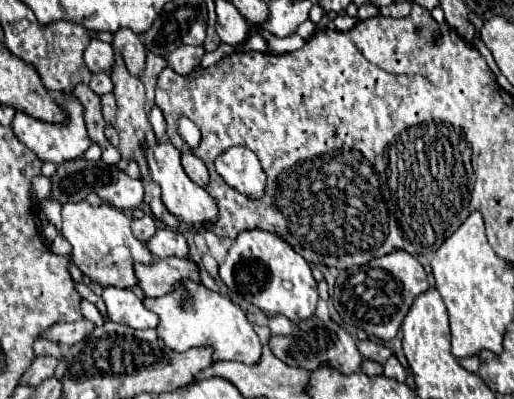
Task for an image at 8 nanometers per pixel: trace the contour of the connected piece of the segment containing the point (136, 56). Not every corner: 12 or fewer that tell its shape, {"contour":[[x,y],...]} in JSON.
{"contour":[[128,28],[114,34],[112,46],[126,68],[138,76],[146,64],[146,48]]}

